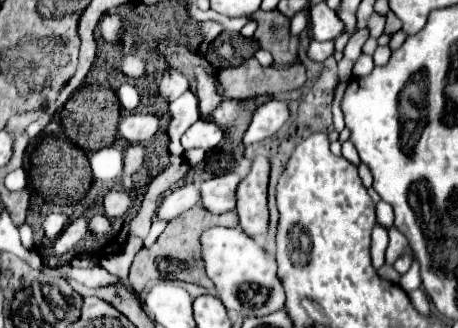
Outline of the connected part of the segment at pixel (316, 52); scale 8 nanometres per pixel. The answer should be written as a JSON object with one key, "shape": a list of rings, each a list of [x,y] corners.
{"shape":[[[312,40],[308,46],[308,58],[314,62],[324,62],[326,58],[330,58],[334,52],[334,44],[332,42],[318,42]]]}

